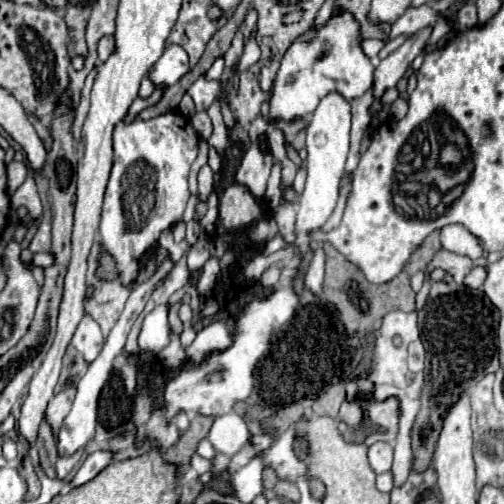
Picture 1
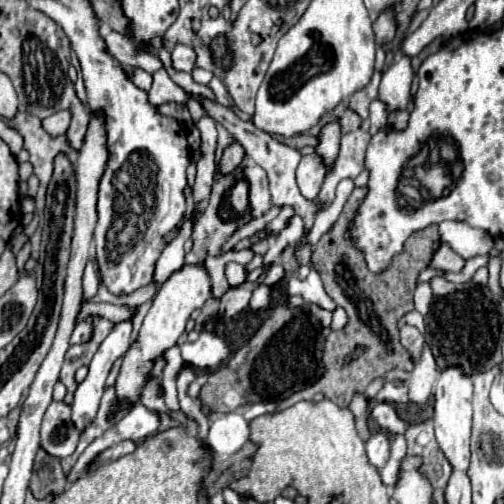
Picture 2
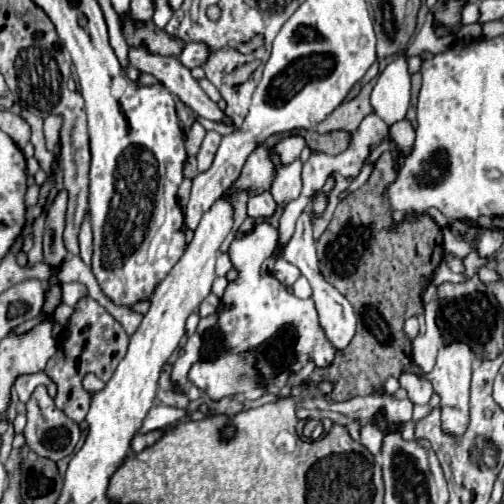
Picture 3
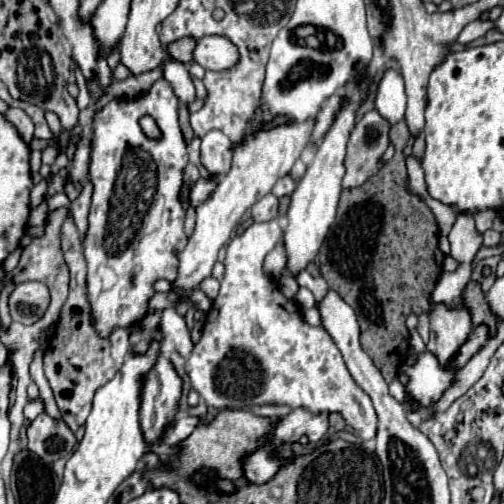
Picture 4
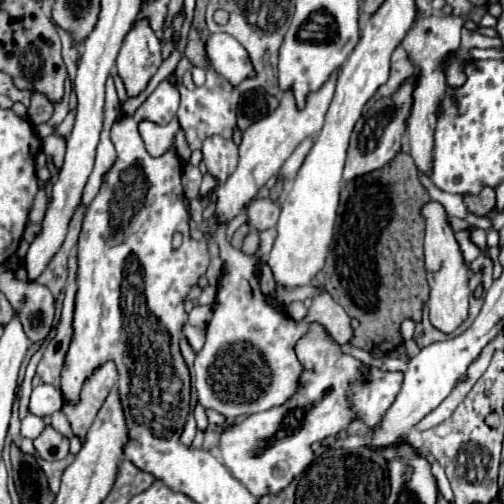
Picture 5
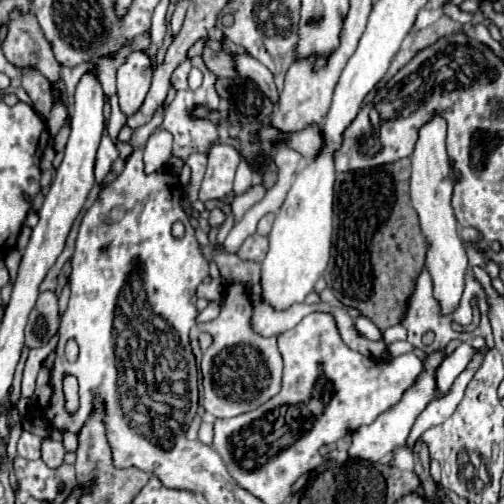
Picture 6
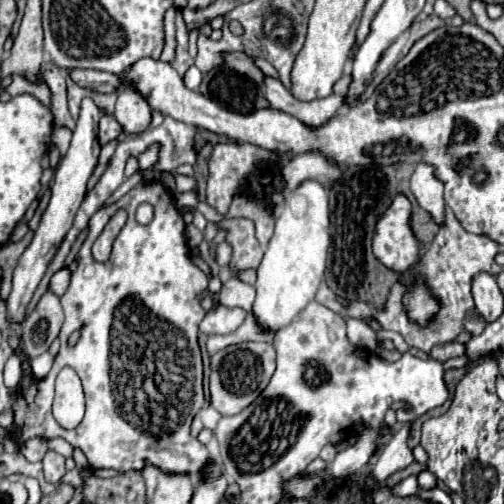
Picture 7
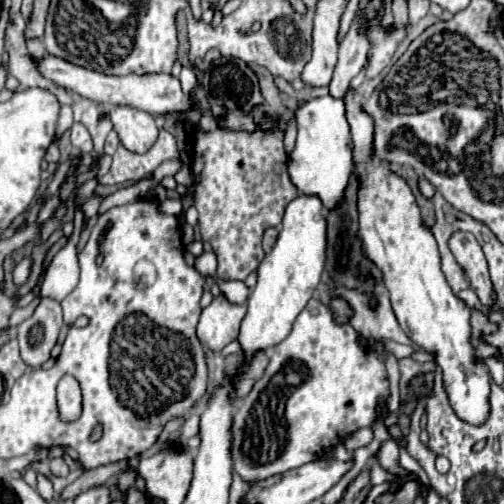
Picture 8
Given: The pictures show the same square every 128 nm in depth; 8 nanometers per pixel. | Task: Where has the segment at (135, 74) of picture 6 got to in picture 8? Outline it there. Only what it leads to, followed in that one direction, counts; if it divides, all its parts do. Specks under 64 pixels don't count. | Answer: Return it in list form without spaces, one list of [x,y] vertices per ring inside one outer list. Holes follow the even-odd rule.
[[[110,106],[110,118],[122,146],[132,152],[146,152],[148,144],[152,144],[152,140],[158,136],[152,114],[144,110],[132,106]]]

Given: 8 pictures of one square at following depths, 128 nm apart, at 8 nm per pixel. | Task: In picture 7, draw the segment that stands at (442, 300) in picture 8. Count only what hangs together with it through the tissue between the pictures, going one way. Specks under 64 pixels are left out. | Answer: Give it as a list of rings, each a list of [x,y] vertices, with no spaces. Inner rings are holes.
[[[396,196],[388,212],[378,220],[374,234],[374,256],[388,268],[410,272],[418,262],[418,244],[408,226],[410,202],[406,196]],[[416,280],[414,286],[408,288],[408,294],[404,296],[404,304],[408,308],[410,320],[418,324],[426,324],[428,318],[432,318],[438,312],[438,302],[428,294],[426,286]]]

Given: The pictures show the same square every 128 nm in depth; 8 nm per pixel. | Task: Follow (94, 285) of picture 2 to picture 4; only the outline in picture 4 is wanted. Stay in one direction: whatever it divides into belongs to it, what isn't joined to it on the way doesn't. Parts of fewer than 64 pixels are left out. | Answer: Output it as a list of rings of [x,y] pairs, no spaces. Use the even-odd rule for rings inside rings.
[[[84,184],[84,190],[82,194],[74,200],[74,204],[70,206],[72,208],[72,216],[74,216],[74,222],[78,226],[78,232],[80,232],[80,238],[84,240],[86,232],[88,232],[88,208],[90,208],[90,194],[92,194],[92,184]]]

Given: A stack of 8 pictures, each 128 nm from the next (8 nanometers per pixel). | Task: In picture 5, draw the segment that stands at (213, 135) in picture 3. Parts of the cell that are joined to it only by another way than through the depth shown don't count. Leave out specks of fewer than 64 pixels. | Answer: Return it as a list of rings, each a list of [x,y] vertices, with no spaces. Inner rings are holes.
[[[210,136],[202,144],[204,164],[212,176],[224,182],[238,164],[238,146],[222,136]]]

